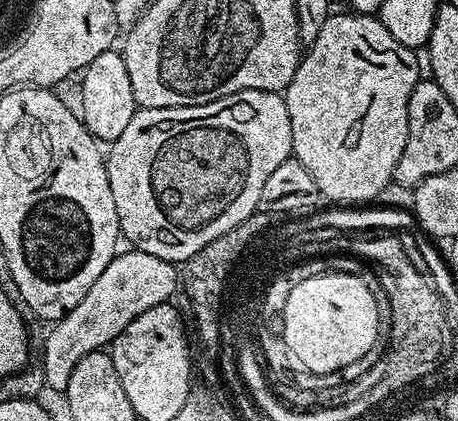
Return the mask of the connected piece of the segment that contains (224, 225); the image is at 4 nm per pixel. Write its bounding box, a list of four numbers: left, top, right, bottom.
[105,91,293,265]

